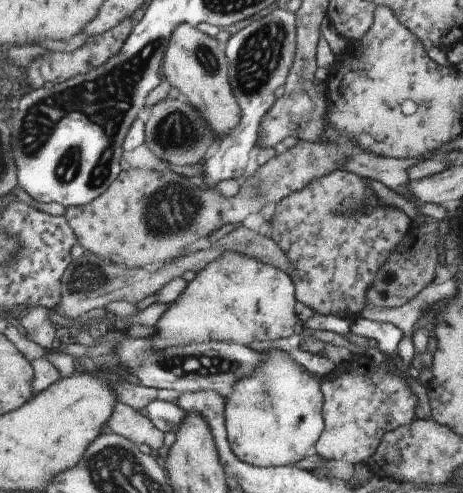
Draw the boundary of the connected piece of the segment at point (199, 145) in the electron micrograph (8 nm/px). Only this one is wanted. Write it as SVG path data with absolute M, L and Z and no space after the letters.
M184 97L168 98L152 106L146 122L146 144L159 158L174 166L195 166L205 162L205 154L213 144L219 143L217 134L209 128L201 112Z

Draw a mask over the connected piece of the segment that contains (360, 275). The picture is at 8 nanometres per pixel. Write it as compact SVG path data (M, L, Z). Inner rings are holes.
M341 169L311 180L301 192L293 192L278 202L269 221L269 233L282 252L297 266L297 270L290 274L296 284L297 300L304 302L315 314L339 317L345 312L351 314L350 320L353 320L355 314L365 306L365 292L373 284L377 270L407 234L410 222L409 216L375 198L365 178Z

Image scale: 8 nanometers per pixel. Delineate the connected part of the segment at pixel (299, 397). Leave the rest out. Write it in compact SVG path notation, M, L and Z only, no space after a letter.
M285 350L267 351L267 358L251 372L251 376L241 378L235 384L235 392L227 397L226 424L228 439L233 452L245 464L256 467L295 467L307 454L312 452L317 439L324 430L324 419L321 416L321 406L324 404L320 381L309 378L301 362L297 362Z

